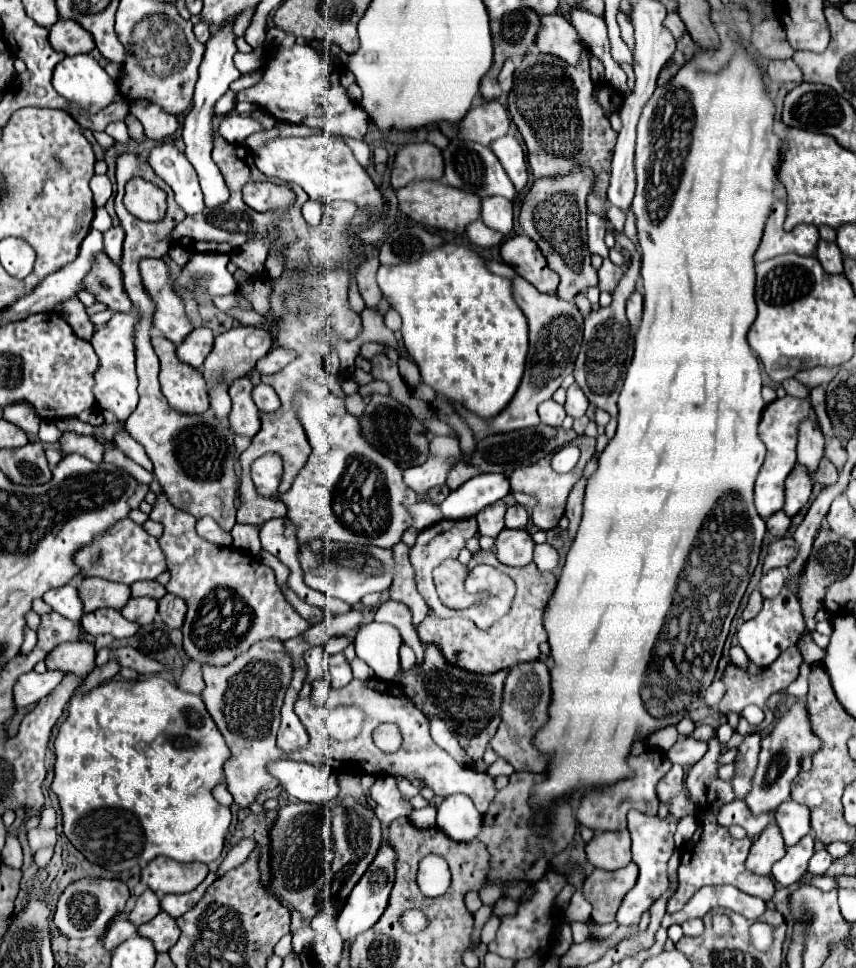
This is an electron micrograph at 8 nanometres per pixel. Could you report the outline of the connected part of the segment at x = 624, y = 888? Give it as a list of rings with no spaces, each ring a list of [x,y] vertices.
[[[630,862],[628,866],[614,872],[596,868],[584,880],[584,894],[594,906],[592,910],[594,924],[600,926],[606,922],[614,922],[614,916],[622,904],[622,898],[636,884],[636,878],[638,878],[638,866]]]

